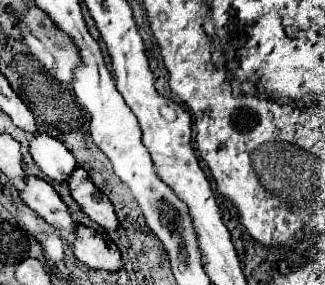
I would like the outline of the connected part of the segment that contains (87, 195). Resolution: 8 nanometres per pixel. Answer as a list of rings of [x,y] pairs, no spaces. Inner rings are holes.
[[[75,168],[71,178],[65,182],[69,186],[69,192],[73,200],[81,206],[81,210],[99,226],[107,230],[117,230],[119,220],[115,216],[111,200],[91,182],[89,174],[83,168]]]

